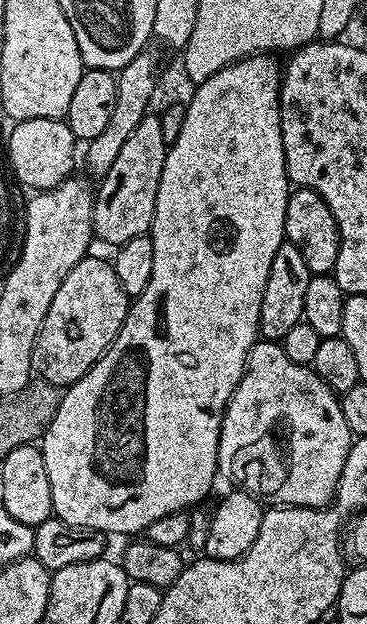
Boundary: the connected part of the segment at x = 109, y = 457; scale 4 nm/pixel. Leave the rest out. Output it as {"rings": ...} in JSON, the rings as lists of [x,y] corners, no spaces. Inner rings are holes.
{"rings":[[[269,53],[251,54],[249,58],[241,58],[231,66],[220,68],[220,72],[195,85],[191,102],[185,105],[184,125],[180,128],[180,136],[169,143],[164,172],[160,172],[160,188],[156,188],[156,212],[149,233],[152,240],[152,280],[148,280],[148,288],[144,288],[144,292],[131,301],[130,310],[116,340],[112,340],[108,349],[95,360],[88,373],[65,387],[60,408],[56,408],[56,416],[40,440],[44,468],[48,468],[48,484],[52,488],[53,517],[68,524],[101,530],[107,536],[138,536],[145,532],[152,520],[160,520],[160,516],[168,516],[177,510],[186,510],[196,505],[209,492],[214,477],[219,477],[218,441],[222,417],[246,370],[250,350],[259,341],[260,304],[264,300],[268,268],[272,268],[272,256],[276,256],[276,248],[280,248],[286,237],[284,216],[292,183],[286,177],[284,140],[280,132],[278,89],[282,86],[283,71],[280,62],[278,66],[274,58],[277,57]]]}

